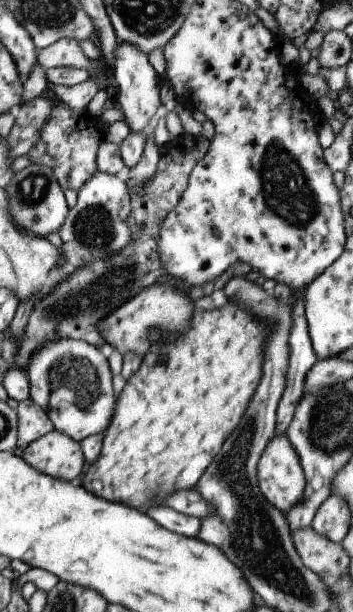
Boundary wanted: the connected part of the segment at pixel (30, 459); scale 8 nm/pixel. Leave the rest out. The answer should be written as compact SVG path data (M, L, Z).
M54 429L28 443L21 458L28 467L66 483L77 481L85 462L79 442Z

